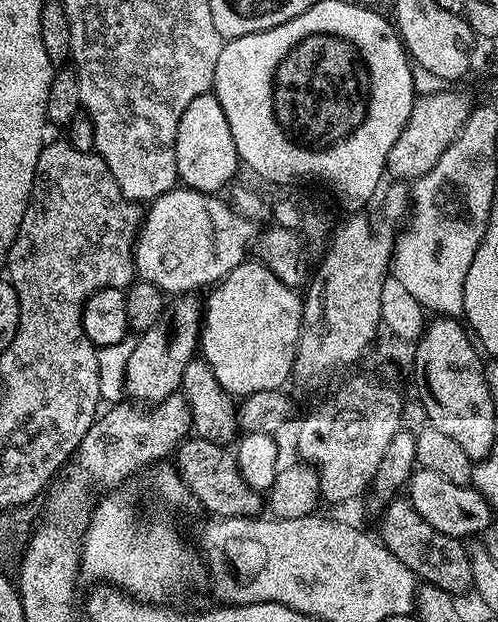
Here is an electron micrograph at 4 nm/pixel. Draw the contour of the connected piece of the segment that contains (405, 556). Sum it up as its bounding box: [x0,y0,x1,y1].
[380,497,473,597]

